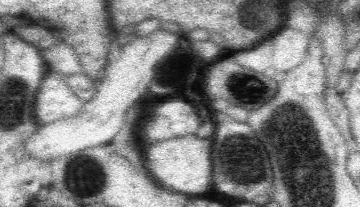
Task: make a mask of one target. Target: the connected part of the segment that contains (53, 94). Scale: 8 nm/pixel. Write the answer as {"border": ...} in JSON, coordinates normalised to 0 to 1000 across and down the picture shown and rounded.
{"border":[[[131,324],[114,420],[97,454],[89,551],[103,594],[125,604],[217,551],[231,502],[233,488],[175,396],[167,353]]]}

